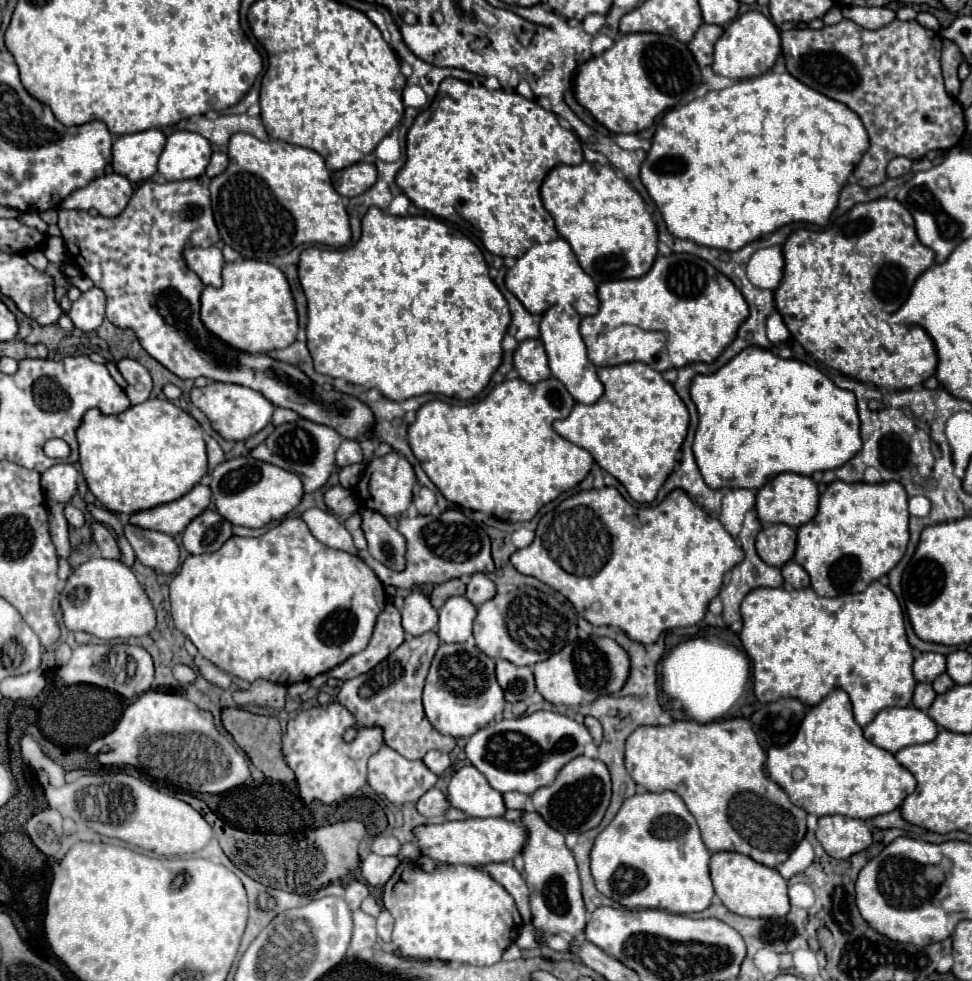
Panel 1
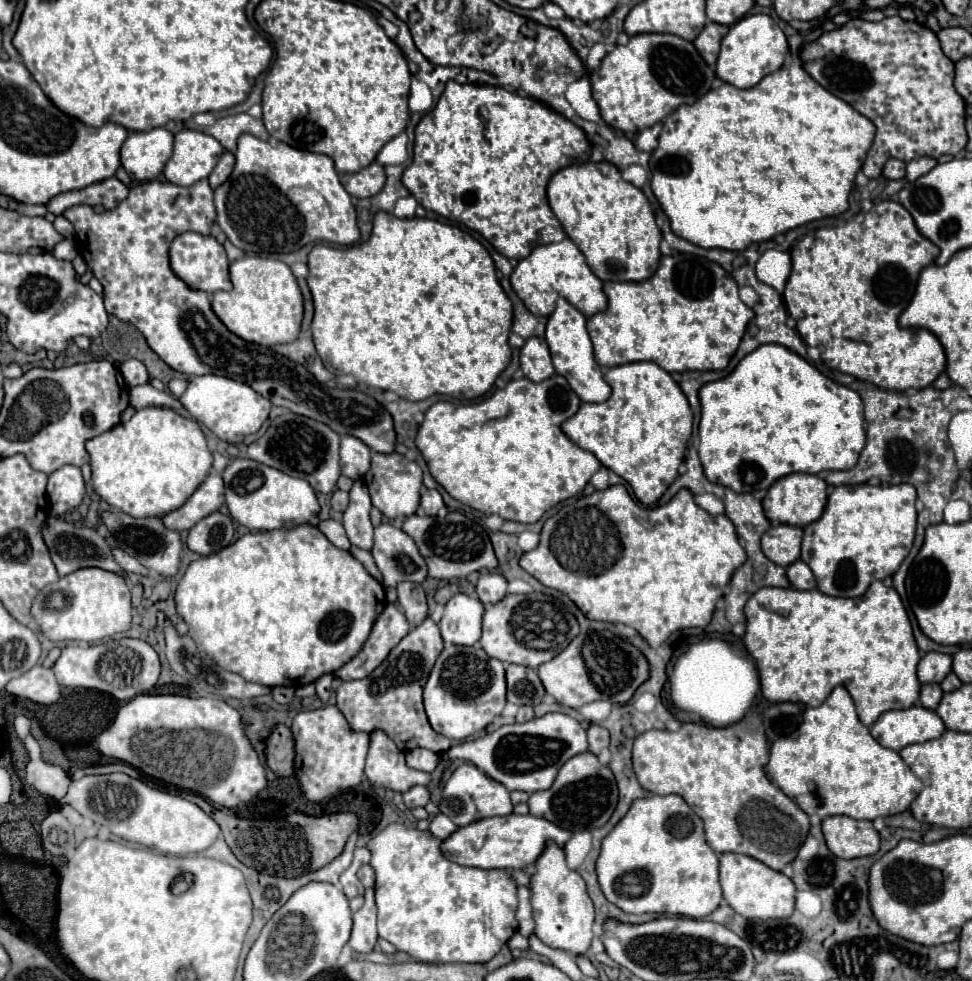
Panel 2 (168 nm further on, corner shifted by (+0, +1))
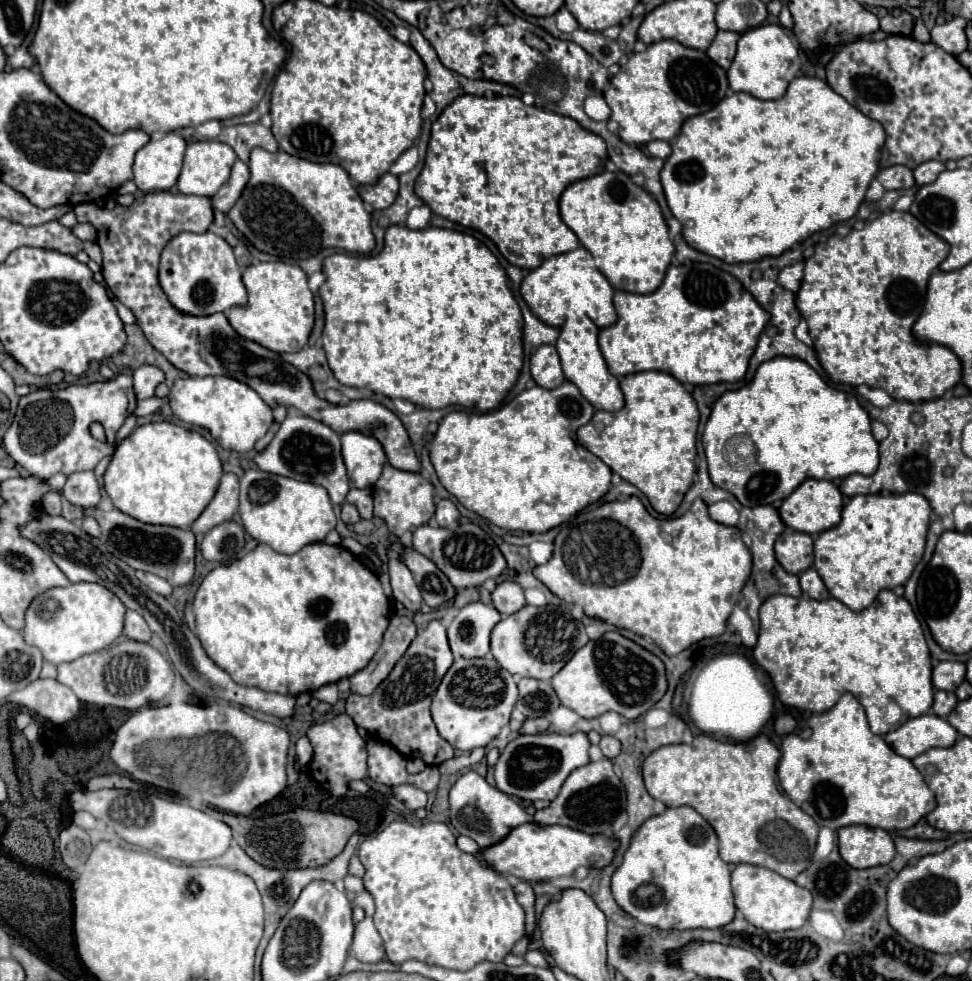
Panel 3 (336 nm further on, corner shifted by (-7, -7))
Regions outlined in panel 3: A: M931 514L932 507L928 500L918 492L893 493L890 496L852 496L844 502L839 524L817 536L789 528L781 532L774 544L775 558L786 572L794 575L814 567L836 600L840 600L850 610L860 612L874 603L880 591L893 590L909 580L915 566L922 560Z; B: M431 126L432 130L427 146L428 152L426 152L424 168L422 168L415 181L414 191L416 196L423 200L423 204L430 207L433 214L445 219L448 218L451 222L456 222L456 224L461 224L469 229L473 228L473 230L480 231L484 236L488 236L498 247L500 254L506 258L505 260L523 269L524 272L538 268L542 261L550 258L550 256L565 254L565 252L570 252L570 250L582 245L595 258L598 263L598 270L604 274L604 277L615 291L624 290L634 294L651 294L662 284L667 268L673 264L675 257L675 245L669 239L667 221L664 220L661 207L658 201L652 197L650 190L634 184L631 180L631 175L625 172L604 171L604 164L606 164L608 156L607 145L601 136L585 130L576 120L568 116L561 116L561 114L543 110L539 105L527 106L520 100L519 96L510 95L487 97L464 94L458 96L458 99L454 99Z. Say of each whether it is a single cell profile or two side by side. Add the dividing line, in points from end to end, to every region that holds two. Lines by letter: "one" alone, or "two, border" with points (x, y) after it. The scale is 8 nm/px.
A: two, border (814, 536), (812, 541), (813, 566)
B: two, border (603, 171), (572, 181), (561, 192), (558, 200), (559, 216), (580, 244)

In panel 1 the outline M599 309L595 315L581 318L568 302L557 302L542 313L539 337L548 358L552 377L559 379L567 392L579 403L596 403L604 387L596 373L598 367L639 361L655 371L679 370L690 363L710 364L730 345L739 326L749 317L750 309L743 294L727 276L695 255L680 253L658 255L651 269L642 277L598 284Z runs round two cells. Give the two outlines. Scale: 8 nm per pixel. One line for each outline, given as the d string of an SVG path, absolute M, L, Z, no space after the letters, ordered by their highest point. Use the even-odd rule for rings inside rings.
M687 253L658 255L642 277L607 281L597 286L599 309L595 315L583 317L579 327L588 359L595 368L639 361L664 372L679 370L690 363L710 364L735 340L739 326L750 314L745 297L727 276L704 259Z
M557 302L542 313L539 337L546 351L552 377L565 385L575 401L589 405L601 398L604 387L599 381L595 365L588 359L585 342L579 330L581 319L581 315L568 302Z

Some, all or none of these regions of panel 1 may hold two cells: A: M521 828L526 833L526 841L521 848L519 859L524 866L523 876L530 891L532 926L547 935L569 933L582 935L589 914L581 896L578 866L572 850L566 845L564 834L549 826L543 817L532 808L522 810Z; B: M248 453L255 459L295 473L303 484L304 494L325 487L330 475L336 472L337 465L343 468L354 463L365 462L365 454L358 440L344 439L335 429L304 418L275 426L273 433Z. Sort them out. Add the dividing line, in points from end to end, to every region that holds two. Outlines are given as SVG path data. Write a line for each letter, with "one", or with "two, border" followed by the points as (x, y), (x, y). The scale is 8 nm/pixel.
A: one
B: two, border (344, 440), (335, 451), (335, 462), (337, 464)

